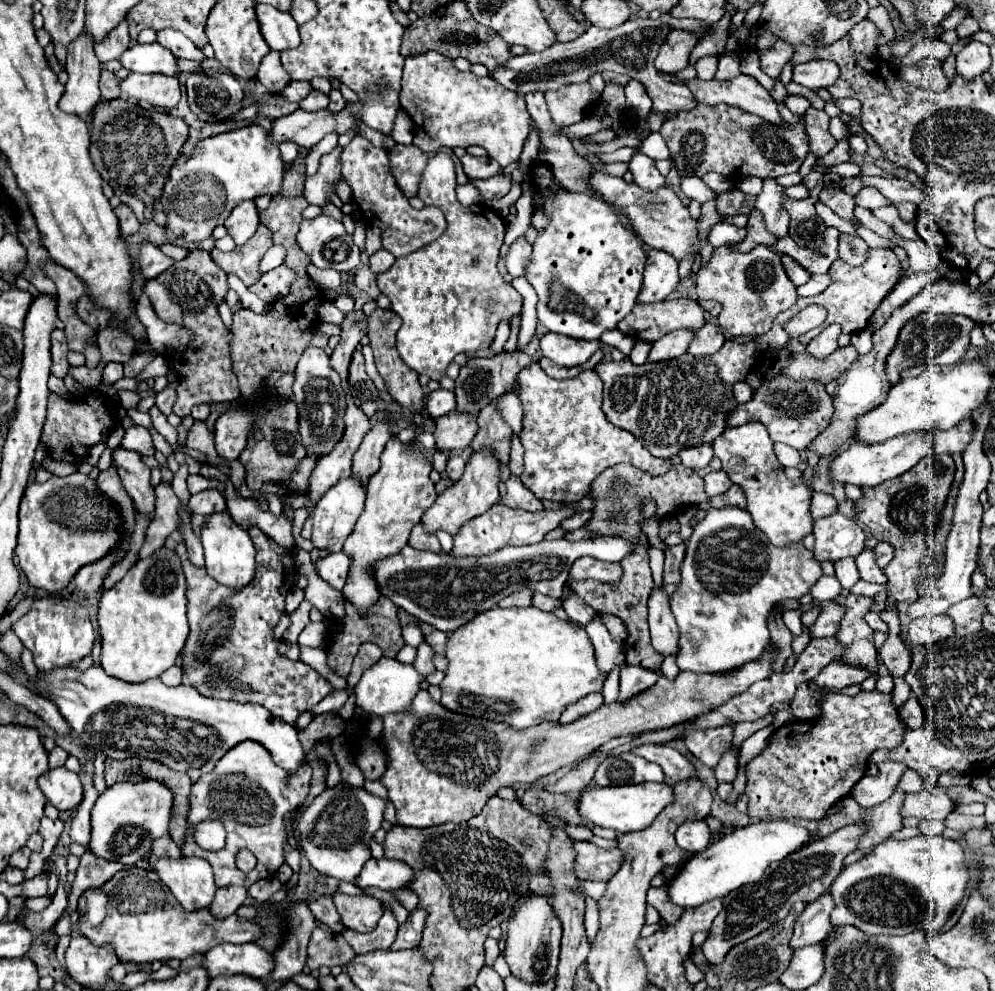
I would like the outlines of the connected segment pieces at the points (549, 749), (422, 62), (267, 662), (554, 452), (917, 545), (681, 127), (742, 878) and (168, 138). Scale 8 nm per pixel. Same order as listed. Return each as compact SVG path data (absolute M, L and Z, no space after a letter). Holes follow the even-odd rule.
M770 644L762 660L746 664L728 676L680 672L674 682L662 676L652 688L628 700L628 704L604 704L572 724L544 722L526 730L448 712L442 704L434 702L426 690L420 690L412 702L412 714L398 712L384 716L382 742L388 754L388 770L380 782L388 788L400 826L430 828L444 822L468 822L480 814L480 808L484 808L498 788L532 784L562 766L588 758L612 738L670 728L710 712L710 708L744 692L752 682L768 678L772 674L774 658L776 650ZM540 732L544 732L544 744L532 748L532 740L536 740Z
M438 52L406 58L400 104L414 122L414 146L428 154L438 152L440 146L482 146L490 158L506 168L520 158L524 142L532 130L532 118L526 110L524 98L500 88L490 76L480 78L472 72L456 70L452 60Z
M250 526L248 534L256 546L256 574L242 590L232 590L210 580L204 568L196 568L188 560L186 546L182 542L176 546L176 554L188 576L190 634L182 650L182 684L194 686L202 696L218 700L264 704L274 716L294 724L302 712L324 700L332 692L332 686L308 664L288 660L276 652L278 642L274 642L272 630L284 614L284 598L296 582L294 556L290 548L278 546L258 526Z
M532 364L518 374L516 392L524 408L522 482L540 500L580 502L590 492L594 478L618 462L628 462L650 474L664 474L672 466L666 458L654 458L628 430L608 422L600 410L602 384L594 370L584 370L572 380L554 380L538 364Z
M932 452L920 460L910 472L888 480L880 486L862 488L862 498L854 502L856 520L862 522L878 542L888 542L894 548L894 558L884 569L888 578L888 598L894 602L916 600L916 578L920 576L920 566L926 556L928 532L934 532L936 522L942 514L948 488L954 478L954 462L948 454Z
M698 104L690 112L678 112L662 124L660 134L670 148L670 158L674 160L680 176L704 176L706 172L718 172L726 178L776 178L798 172L808 154L808 136L802 122L788 128L764 122L760 116L742 112L740 108L728 104Z
M762 820L744 828L736 828L730 834L714 840L706 850L694 854L680 868L680 874L670 882L670 900L686 910L696 908L712 898L724 898L728 892L740 888L742 884L760 880L772 862L784 860L792 852L798 852L810 844L814 836L816 832L790 820Z
M132 98L102 100L96 104L90 116L92 116L90 154L102 178L114 188L116 194L120 192L134 194L144 204L152 204L156 198L160 198L164 180L168 178L168 172L176 162L176 158L180 156L180 148L188 138L186 122L170 114L144 110Z

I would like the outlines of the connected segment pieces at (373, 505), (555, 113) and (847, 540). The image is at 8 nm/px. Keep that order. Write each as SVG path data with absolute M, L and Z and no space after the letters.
M392 436L386 442L380 460L382 460L380 470L368 482L364 512L360 514L354 532L344 542L344 552L352 556L354 562L342 594L360 612L366 612L366 608L376 604L376 600L380 598L376 582L372 580L370 574L372 562L400 552L400 548L406 546L412 528L420 522L424 510L428 510L438 496L434 490L434 482L430 480L432 464L426 460L426 456L416 444L410 446Z
M588 82L582 84L568 84L560 90L548 90L544 92L548 102L548 112L552 116L552 122L556 126L570 126L574 122L580 122L584 112L594 104L594 90Z
M840 512L814 520L814 558L818 562L838 562L848 556L858 556L864 550L864 532L856 520Z

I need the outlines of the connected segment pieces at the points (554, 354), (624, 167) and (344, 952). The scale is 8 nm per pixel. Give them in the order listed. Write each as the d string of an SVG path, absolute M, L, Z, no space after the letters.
M546 332L540 338L542 356L550 358L560 366L580 366L584 364L600 346L600 340L578 340L554 332Z
M609 163L604 164L601 167L592 167L594 171L603 172L612 176L623 177L623 175L628 170L628 163Z
M316 928L312 932L310 944L308 944L308 962L306 966L310 970L318 970L320 966L348 966L356 952L352 946L334 932L326 932L324 928Z

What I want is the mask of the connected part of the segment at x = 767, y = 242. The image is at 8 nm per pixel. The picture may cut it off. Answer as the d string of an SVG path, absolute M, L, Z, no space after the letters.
M752 210L748 216L748 224L746 224L746 238L738 244L738 252L750 252L758 244L774 248L776 238L768 236L768 232L764 232L764 220L760 220L760 214L756 210Z

